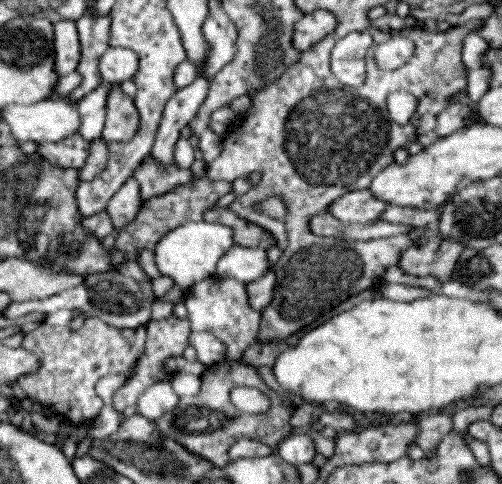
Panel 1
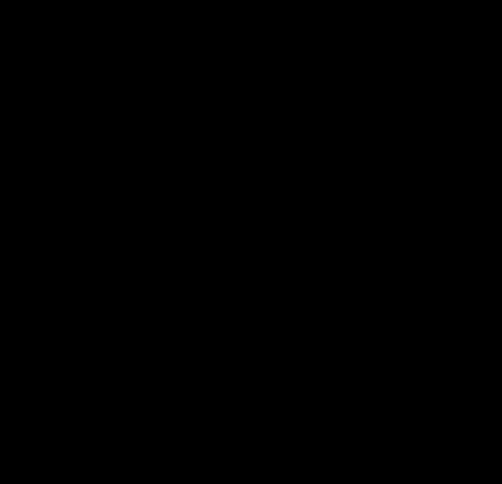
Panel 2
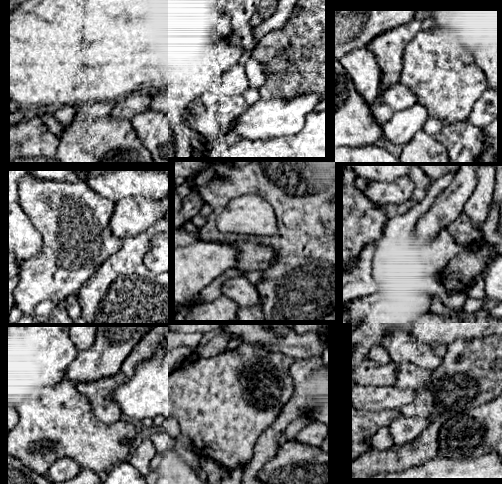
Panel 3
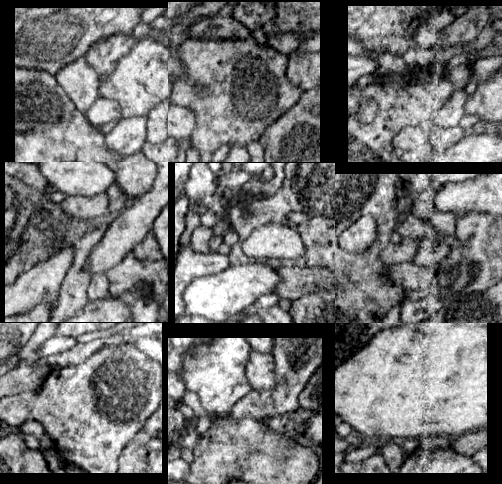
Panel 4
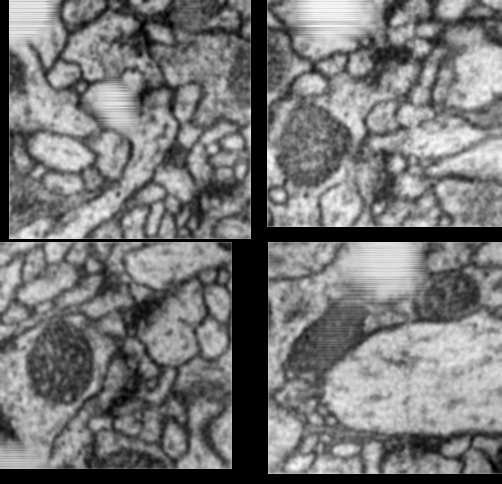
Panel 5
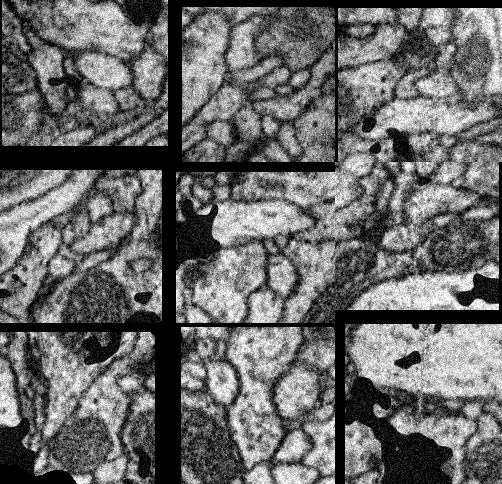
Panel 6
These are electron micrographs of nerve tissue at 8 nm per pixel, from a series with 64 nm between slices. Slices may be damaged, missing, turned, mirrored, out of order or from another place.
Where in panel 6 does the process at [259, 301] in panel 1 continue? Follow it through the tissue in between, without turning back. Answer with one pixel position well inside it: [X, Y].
[266, 311]

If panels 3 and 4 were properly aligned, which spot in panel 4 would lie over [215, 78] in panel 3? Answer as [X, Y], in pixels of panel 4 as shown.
[434, 111]

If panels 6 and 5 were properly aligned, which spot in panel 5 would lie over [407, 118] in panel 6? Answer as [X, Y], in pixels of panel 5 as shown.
[383, 147]

